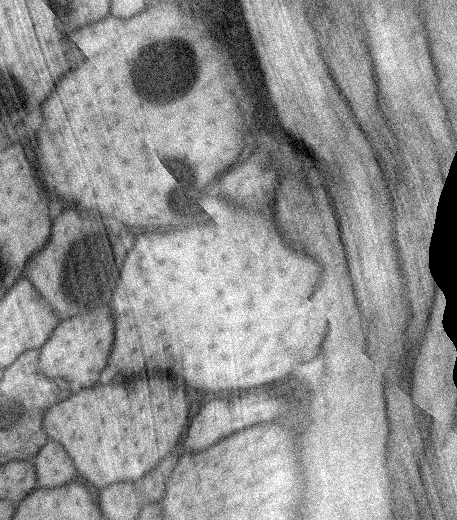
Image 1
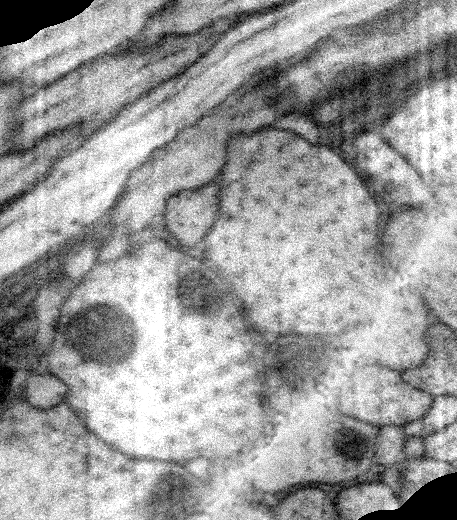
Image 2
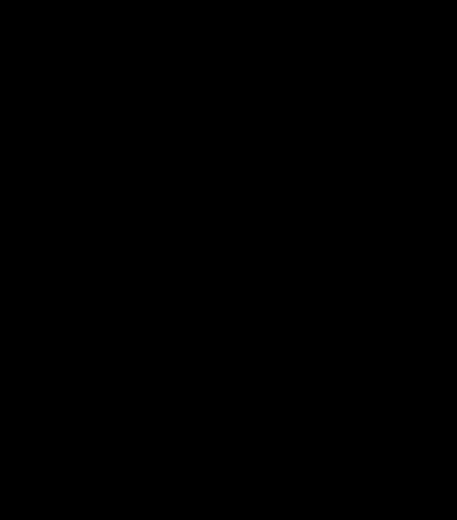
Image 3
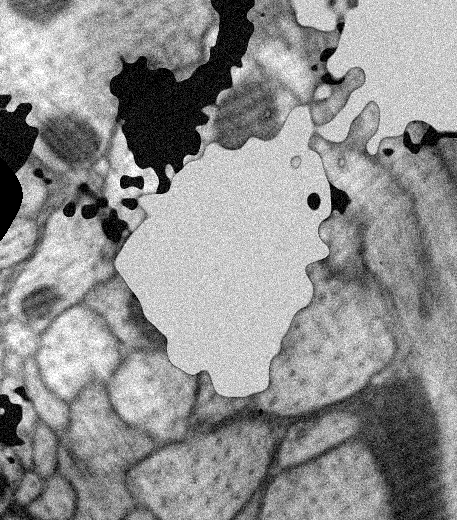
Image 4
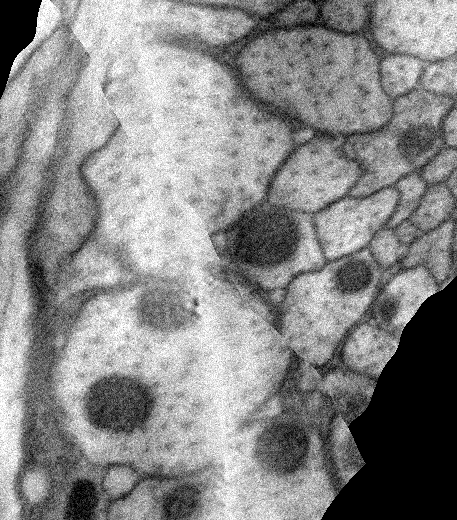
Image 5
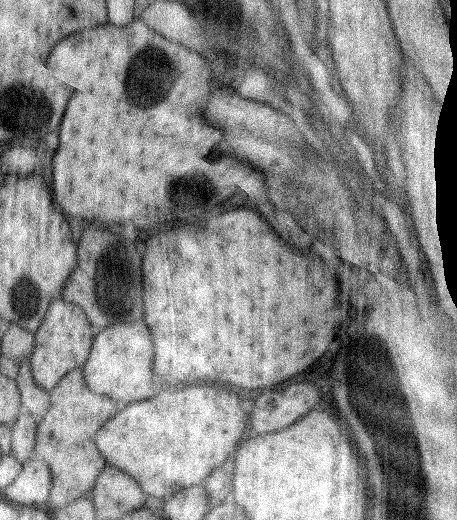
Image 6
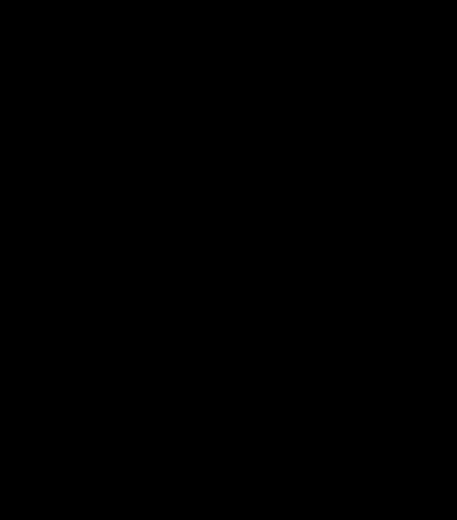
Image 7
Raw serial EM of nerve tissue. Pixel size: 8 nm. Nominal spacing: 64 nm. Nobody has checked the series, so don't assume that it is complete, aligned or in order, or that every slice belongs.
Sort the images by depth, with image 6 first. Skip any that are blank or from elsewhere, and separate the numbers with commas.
6, 4, 2, 1, 5

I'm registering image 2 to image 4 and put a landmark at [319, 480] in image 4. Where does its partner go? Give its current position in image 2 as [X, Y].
[434, 154]

